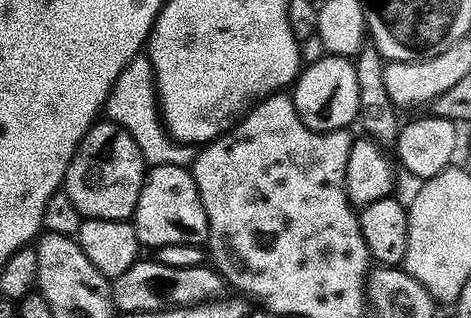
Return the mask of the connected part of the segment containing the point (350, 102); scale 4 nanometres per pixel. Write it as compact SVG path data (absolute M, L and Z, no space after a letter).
M325 53L322 60L307 63L301 69L291 87L290 97L296 106L302 124L306 124L306 128L325 134L331 130L348 130L351 122L357 121L360 110L355 66L353 59Z

